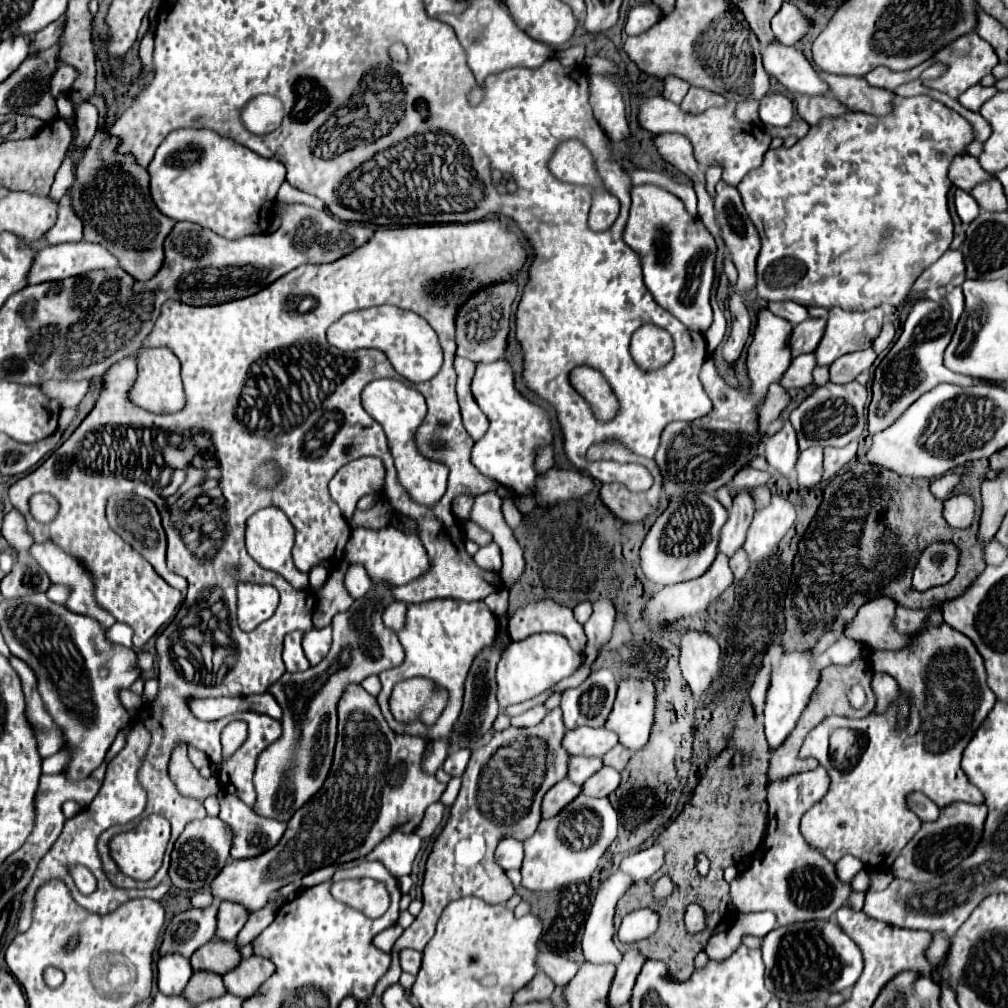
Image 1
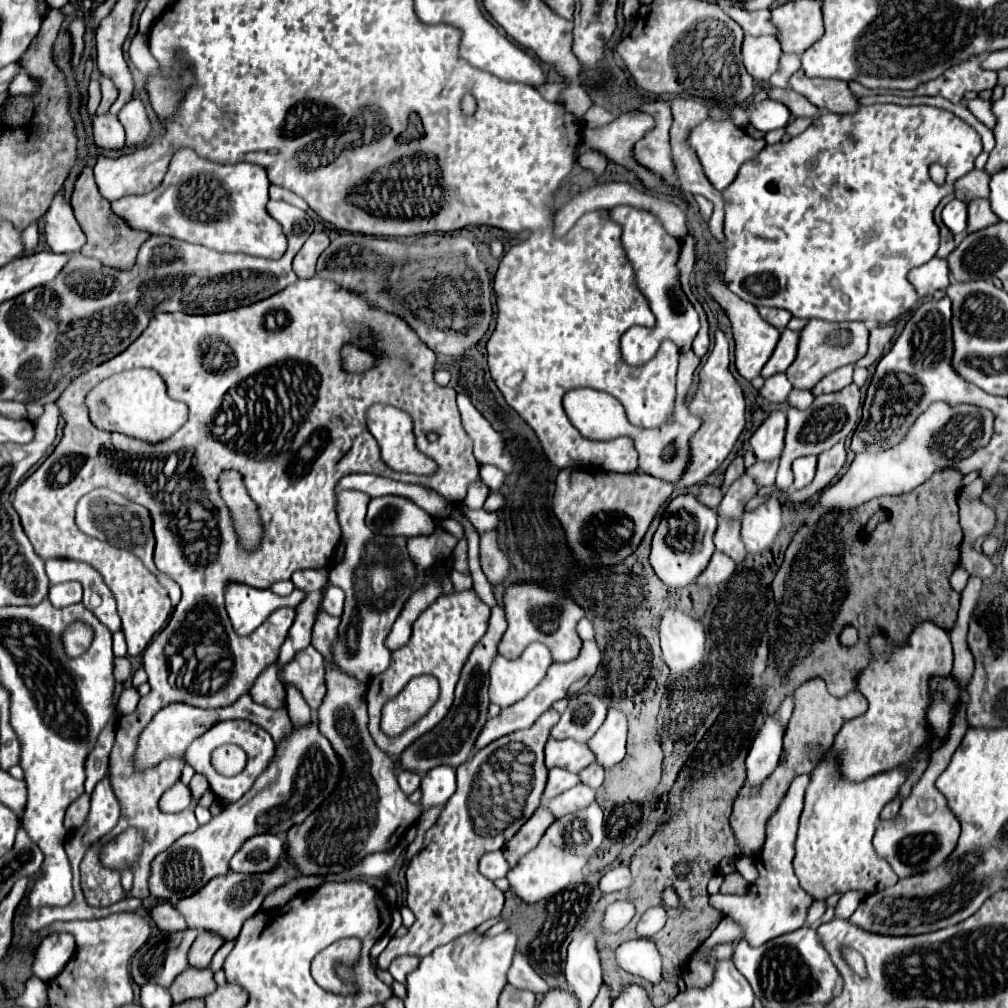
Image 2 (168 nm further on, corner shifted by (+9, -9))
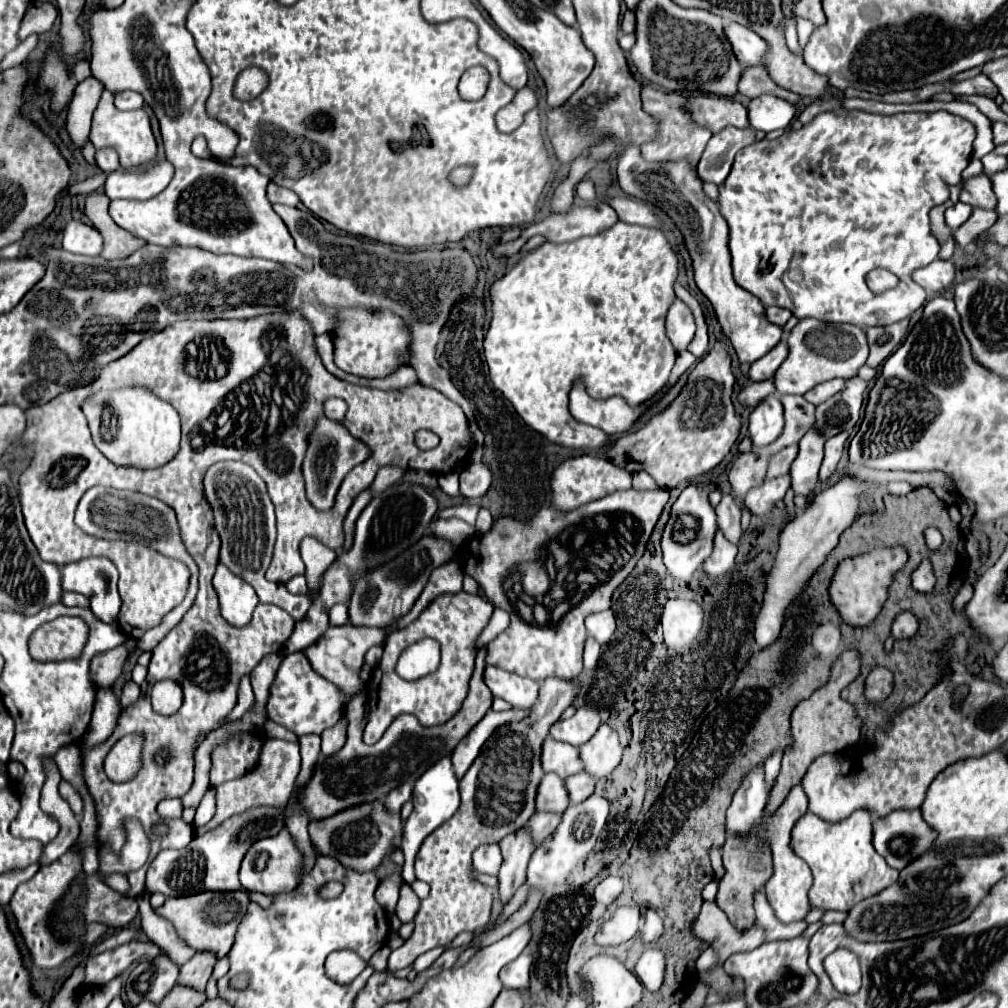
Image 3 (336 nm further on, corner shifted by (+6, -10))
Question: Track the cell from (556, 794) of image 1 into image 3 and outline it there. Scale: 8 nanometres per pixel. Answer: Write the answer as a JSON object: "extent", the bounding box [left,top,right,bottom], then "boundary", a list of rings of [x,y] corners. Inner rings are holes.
{"extent":[498,828,536,904],"boundary":[[[520,828],[518,832],[506,836],[500,842],[500,850],[504,856],[498,880],[500,880],[500,900],[506,904],[506,900],[526,882],[526,866],[530,862],[532,852],[536,850],[534,838],[528,828]]]}

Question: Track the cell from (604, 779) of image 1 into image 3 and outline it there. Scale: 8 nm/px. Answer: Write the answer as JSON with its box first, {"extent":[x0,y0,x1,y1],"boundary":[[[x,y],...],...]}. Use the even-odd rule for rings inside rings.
{"extent":[528,812,562,844],"boundary":[[[536,812],[528,822],[530,832],[534,832],[534,836],[536,836],[536,844],[540,844],[546,836],[550,836],[550,832],[556,830],[560,820],[562,820],[562,812],[560,814],[556,814],[556,812]]]}

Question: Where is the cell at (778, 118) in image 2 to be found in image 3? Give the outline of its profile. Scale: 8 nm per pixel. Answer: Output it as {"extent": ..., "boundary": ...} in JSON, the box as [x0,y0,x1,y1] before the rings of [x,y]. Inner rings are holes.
{"extent":[748,96,796,132],"boundary":[[[762,96],[754,98],[748,104],[748,120],[754,130],[772,132],[778,128],[790,128],[796,116],[796,108],[776,96]]]}

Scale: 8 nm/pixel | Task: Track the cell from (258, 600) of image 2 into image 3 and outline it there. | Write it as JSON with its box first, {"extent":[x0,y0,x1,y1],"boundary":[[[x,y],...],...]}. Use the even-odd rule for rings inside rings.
{"extent":[214,564,258,628],"boundary":[[[218,564],[218,570],[214,574],[214,588],[220,598],[222,616],[236,628],[248,626],[258,606],[258,596],[254,588],[250,588],[246,580],[236,576],[224,564]]]}

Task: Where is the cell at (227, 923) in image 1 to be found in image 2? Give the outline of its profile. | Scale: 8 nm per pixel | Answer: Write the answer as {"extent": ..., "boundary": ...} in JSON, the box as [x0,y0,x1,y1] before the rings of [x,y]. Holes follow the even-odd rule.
{"extent":[189,931,223,969],"boundary":[[[201,931],[195,939],[195,943],[191,945],[191,951],[189,951],[189,967],[195,967],[195,969],[207,969],[215,951],[223,945],[223,939],[219,935],[213,935],[213,933],[207,933],[207,931]]]}

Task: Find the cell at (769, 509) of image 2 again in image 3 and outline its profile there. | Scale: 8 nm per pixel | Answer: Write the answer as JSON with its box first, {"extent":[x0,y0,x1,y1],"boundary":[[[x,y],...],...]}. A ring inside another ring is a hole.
{"extent":[744,476,790,518],"boundary":[[[778,476],[774,480],[764,480],[762,486],[754,488],[746,494],[744,504],[756,518],[766,518],[766,516],[770,516],[776,502],[780,498],[784,498],[788,486],[790,486],[790,476]]]}

